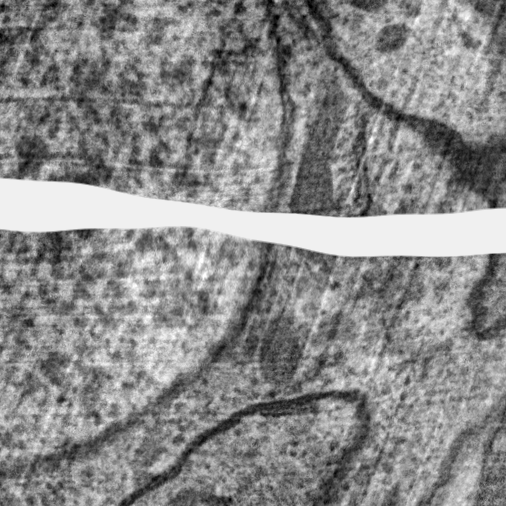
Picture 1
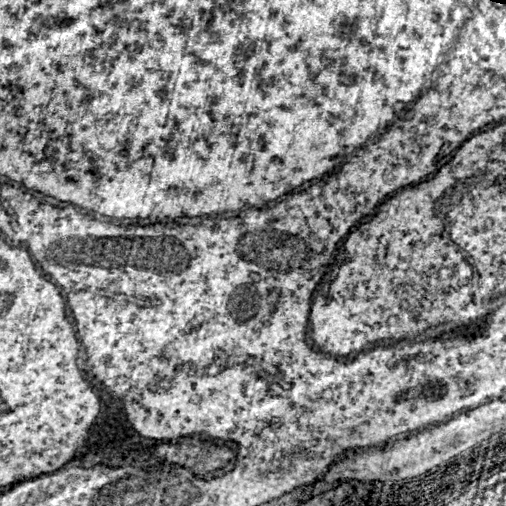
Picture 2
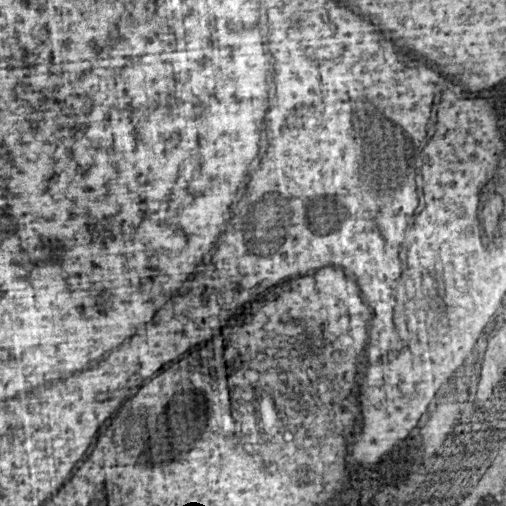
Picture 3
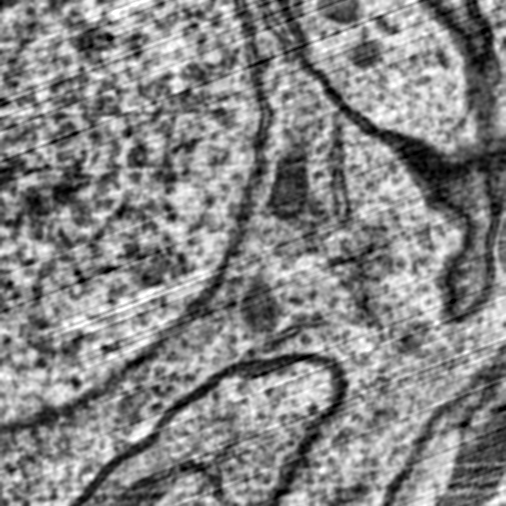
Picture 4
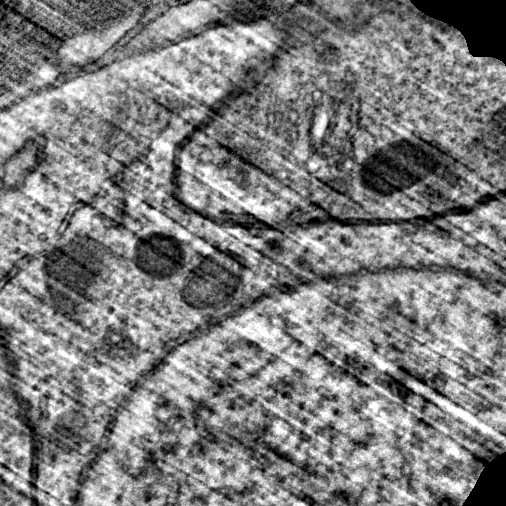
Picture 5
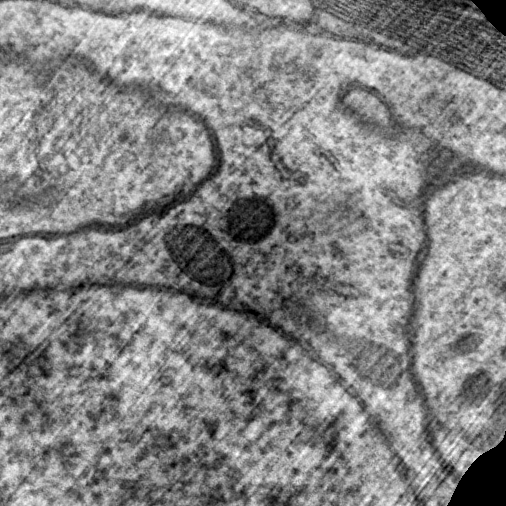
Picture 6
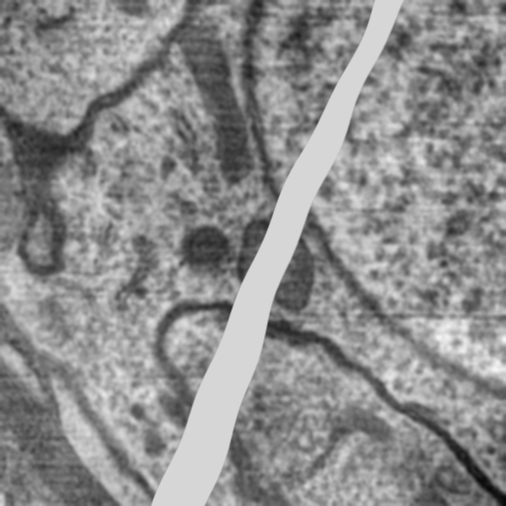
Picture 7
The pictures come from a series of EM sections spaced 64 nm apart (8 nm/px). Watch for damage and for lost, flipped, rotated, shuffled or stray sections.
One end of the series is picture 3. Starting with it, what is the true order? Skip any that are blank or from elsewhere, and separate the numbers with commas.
3, 5, 6, 7, 2, 1, 4

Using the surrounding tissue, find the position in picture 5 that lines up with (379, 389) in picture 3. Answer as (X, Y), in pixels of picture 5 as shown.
(215, 80)

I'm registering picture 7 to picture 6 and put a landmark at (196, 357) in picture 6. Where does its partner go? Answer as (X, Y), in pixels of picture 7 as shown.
(365, 199)

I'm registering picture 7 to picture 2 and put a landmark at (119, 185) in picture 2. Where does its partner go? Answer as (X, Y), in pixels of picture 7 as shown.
(289, 95)

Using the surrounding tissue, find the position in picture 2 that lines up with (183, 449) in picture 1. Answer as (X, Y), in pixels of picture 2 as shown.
(403, 180)

